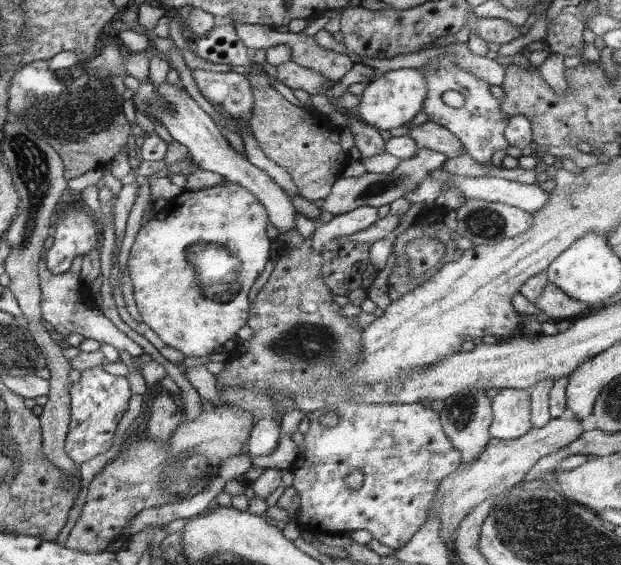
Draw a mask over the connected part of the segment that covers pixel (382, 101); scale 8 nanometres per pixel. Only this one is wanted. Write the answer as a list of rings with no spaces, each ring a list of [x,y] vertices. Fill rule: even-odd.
[[[393,69],[387,71],[385,75],[379,75],[379,79],[363,87],[363,93],[359,95],[359,103],[355,107],[355,115],[363,125],[369,125],[379,133],[387,135],[389,129],[399,129],[401,125],[421,115],[425,95],[427,95],[425,81],[415,69]]]

